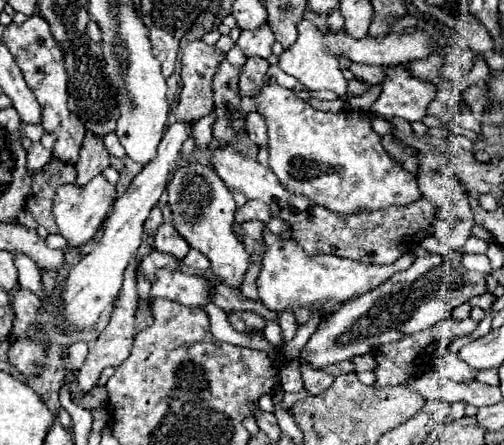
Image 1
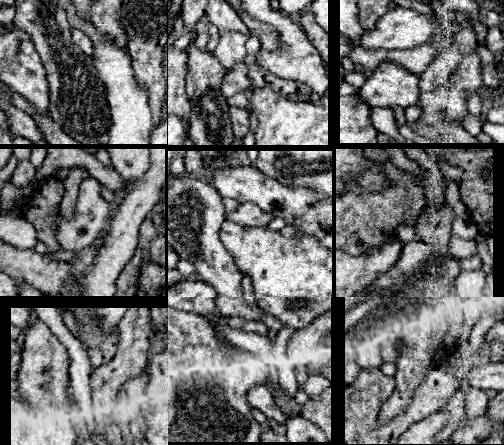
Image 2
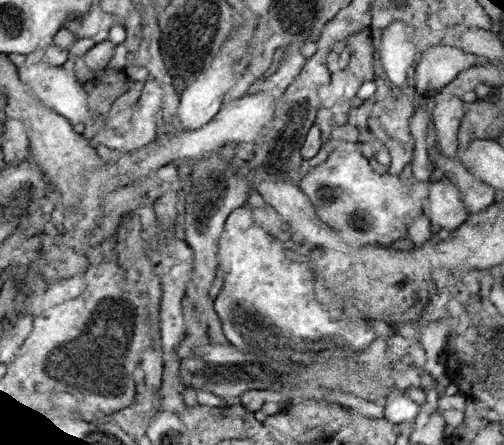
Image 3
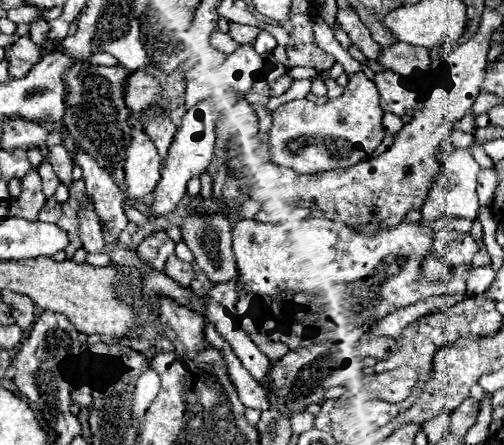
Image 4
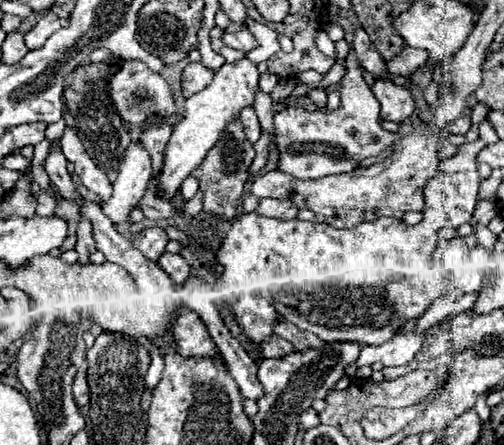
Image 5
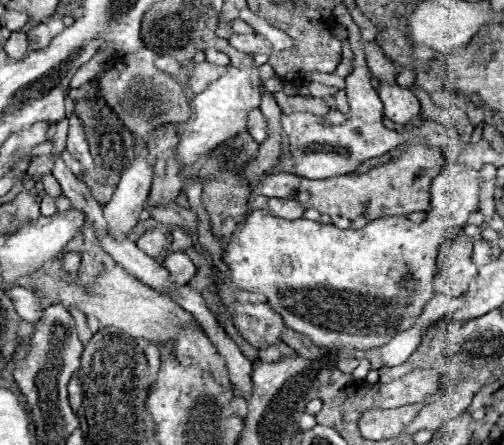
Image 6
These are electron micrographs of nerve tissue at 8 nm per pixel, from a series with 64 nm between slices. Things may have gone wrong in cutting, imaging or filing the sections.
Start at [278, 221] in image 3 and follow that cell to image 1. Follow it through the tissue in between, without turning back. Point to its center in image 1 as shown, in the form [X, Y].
[256, 210]

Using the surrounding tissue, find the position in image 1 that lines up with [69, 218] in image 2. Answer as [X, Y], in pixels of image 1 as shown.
[78, 207]

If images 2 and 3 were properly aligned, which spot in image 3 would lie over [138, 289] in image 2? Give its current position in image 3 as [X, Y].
[127, 213]

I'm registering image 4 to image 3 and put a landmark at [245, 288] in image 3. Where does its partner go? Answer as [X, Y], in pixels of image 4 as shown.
[287, 284]

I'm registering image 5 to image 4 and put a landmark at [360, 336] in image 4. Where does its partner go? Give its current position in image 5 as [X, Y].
[369, 341]

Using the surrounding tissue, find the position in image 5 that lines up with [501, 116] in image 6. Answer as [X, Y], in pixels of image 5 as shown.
[496, 116]

